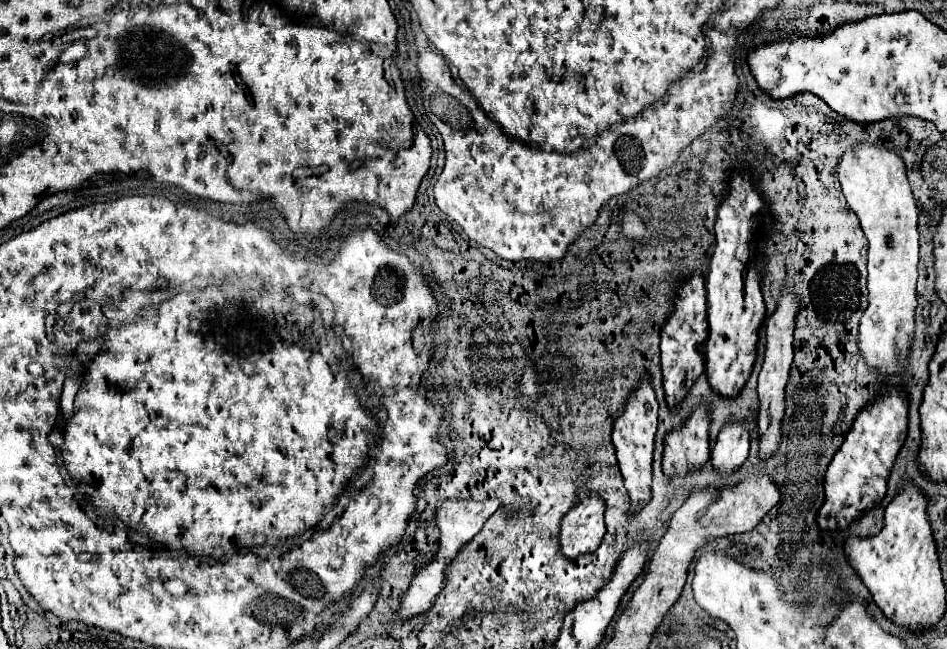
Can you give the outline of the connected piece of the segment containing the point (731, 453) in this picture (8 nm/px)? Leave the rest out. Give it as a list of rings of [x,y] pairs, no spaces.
[[[729,423],[717,437],[711,451],[711,463],[721,473],[737,471],[749,453],[749,431],[743,423]]]

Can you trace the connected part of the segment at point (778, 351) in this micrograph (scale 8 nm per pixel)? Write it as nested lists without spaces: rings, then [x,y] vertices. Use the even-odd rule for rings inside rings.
[[[785,291],[779,299],[777,311],[767,321],[767,349],[765,349],[765,361],[759,373],[759,413],[757,413],[759,459],[769,459],[781,443],[781,419],[785,415],[785,385],[787,385],[789,367],[793,361],[795,315],[797,315],[797,297]]]

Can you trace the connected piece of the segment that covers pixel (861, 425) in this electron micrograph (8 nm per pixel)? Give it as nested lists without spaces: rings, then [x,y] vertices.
[[[893,391],[881,395],[857,415],[845,443],[835,453],[825,473],[825,503],[821,505],[821,511],[817,511],[817,525],[821,531],[843,531],[853,519],[881,503],[895,457],[907,435],[907,405],[905,391]]]

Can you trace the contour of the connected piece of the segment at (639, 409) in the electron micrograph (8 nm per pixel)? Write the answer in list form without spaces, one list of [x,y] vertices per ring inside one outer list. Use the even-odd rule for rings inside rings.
[[[643,379],[629,397],[625,413],[615,421],[613,427],[613,445],[617,449],[617,461],[625,489],[633,501],[633,511],[645,507],[651,495],[651,463],[653,463],[653,439],[657,431],[657,407],[659,405],[651,387],[651,379]]]

